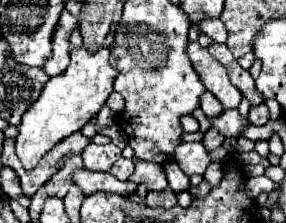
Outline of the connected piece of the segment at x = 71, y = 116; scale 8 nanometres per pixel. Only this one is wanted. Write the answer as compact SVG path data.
M84 46L72 48L66 72L50 78L40 98L26 110L26 114L22 116L22 124L18 126L20 132L16 136L16 154L26 170L32 170L40 162L42 154L50 150L50 146L70 136L72 132L82 130L82 126L90 122L90 118L96 116L98 110L106 104L112 92L112 82L118 76L118 70L108 62L110 50L110 46L96 52L90 52Z

